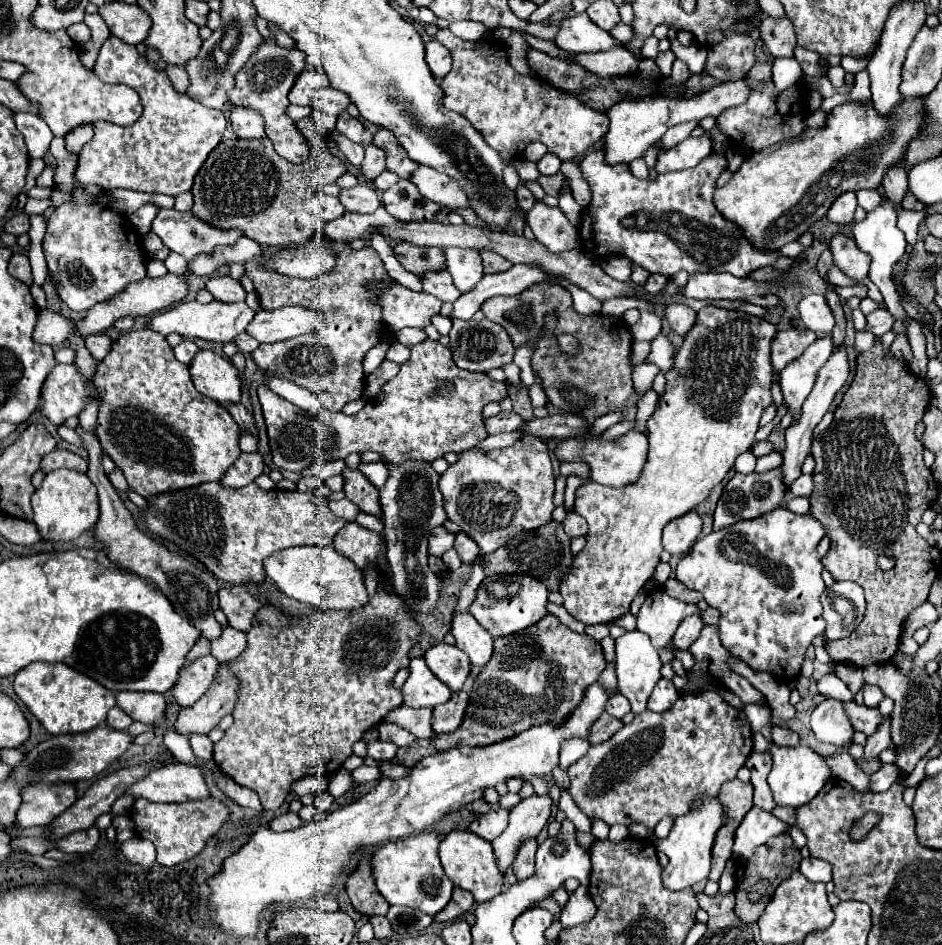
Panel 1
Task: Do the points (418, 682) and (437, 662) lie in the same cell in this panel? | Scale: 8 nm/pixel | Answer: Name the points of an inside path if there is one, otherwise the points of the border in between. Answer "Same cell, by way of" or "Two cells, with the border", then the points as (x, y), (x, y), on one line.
Two cells, with the border (423, 657), (433, 675), (454, 692)

